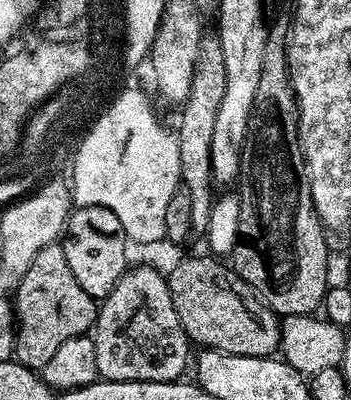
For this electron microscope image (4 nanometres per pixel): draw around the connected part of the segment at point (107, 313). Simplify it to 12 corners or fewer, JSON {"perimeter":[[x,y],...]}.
{"perimeter":[[125,269],[99,303],[101,379],[174,382],[190,339],[168,279]]}

